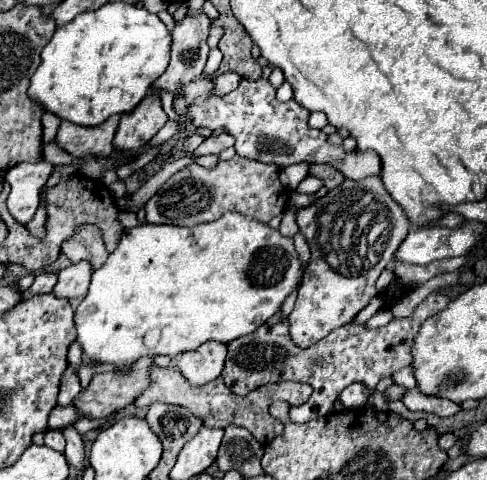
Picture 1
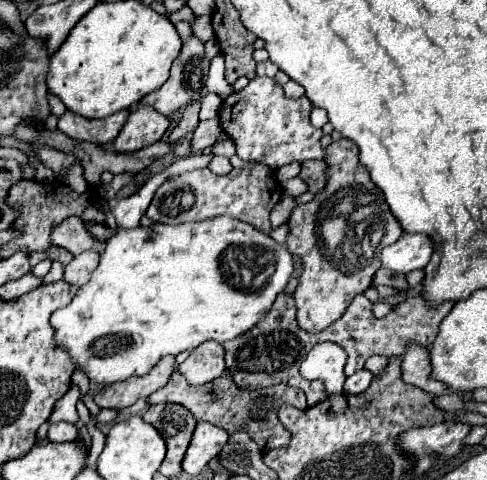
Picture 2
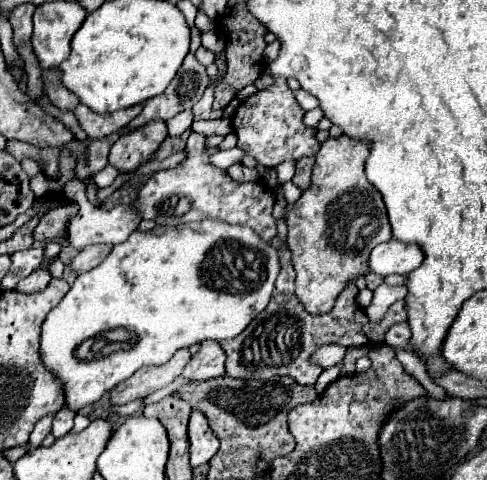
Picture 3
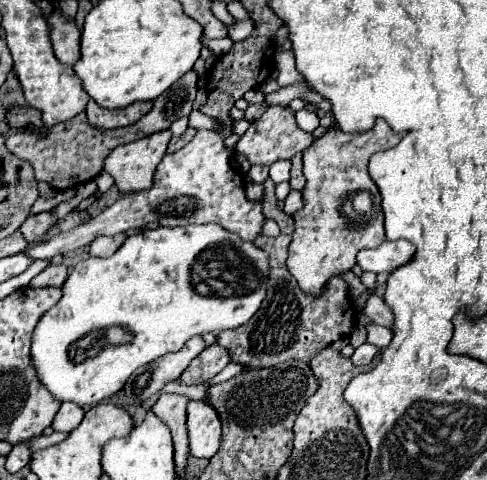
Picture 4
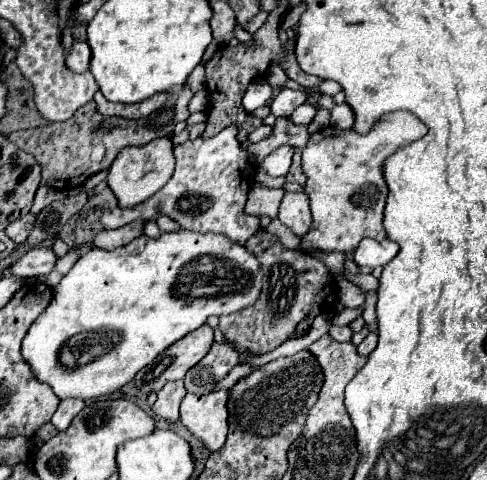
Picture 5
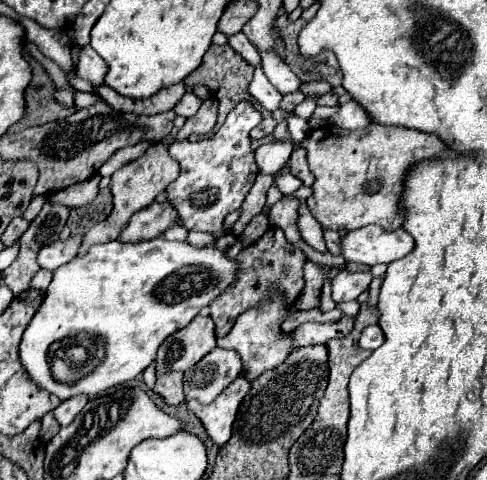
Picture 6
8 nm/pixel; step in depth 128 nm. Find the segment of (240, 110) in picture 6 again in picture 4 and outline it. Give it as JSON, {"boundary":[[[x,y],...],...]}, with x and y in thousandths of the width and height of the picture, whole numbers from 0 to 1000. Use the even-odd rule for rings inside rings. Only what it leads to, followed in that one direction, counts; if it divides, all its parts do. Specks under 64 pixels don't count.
{"boundary":[[[407,271],[402,283],[366,317],[333,329],[316,358],[312,392],[296,400],[271,400],[234,421],[226,433],[205,442],[172,471],[156,471],[140,483],[107,492],[94,504],[70,508],[49,529],[66,542],[103,542],[115,529],[152,525],[185,508],[197,492],[246,488],[267,475],[287,475],[304,463],[324,463],[329,471],[382,471],[382,467],[423,467],[439,463],[456,475],[485,483],[497,500],[522,500],[538,488],[542,446],[538,429],[509,417],[501,404],[501,371],[472,338],[472,313],[456,296],[460,288],[431,271]],[[386,425],[386,429],[382,429]]]}

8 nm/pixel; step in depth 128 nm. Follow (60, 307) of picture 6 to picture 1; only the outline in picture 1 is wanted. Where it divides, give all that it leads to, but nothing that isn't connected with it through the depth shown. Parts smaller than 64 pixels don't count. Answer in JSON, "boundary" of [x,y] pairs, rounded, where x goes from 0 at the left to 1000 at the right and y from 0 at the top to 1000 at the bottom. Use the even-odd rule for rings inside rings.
{"boundary":[[[464,442],[460,450],[452,450],[439,463],[427,467],[407,467],[394,475],[374,475],[374,471],[337,471],[337,467],[296,467],[271,479],[259,479],[251,488],[251,500],[242,508],[242,517],[222,533],[218,550],[209,558],[201,558],[189,571],[189,588],[181,600],[177,621],[168,625],[168,633],[160,638],[156,654],[152,654],[152,675],[156,675],[156,692],[160,692],[160,713],[177,738],[181,750],[197,750],[205,758],[238,758],[242,775],[259,775],[283,746],[292,742],[320,742],[320,738],[341,738],[341,742],[361,742],[370,733],[386,733],[407,725],[411,717],[427,713],[427,708],[444,708],[456,717],[468,717],[501,696],[517,696],[530,679],[546,675],[554,658],[563,658],[583,625],[600,613],[604,600],[612,600],[620,592],[620,546],[612,542],[612,529],[604,521],[604,504],[591,492],[579,492],[571,479],[559,479],[550,467],[538,467],[530,458],[517,458],[513,450],[501,450],[493,442]]]}

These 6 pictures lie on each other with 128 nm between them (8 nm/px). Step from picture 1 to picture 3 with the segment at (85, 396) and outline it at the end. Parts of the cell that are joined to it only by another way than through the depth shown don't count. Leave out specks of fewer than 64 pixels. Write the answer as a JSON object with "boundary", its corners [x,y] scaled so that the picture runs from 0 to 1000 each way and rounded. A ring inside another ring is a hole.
{"boundary":[[[374,725],[361,733],[341,758],[333,763],[304,763],[279,771],[263,792],[255,792],[246,804],[230,808],[226,838],[230,842],[263,842],[271,833],[296,829],[300,821],[312,821],[324,808],[345,804],[357,788],[366,788],[378,771],[378,758],[390,750],[390,733]]]}

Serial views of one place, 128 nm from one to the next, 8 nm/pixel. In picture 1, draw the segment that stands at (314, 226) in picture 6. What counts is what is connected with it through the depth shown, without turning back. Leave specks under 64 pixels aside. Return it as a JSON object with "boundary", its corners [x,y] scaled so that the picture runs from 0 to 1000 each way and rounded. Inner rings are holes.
{"boundary":[[[632,367],[616,388],[612,388],[612,400],[653,400],[657,392],[661,392],[665,383],[661,383],[661,375],[657,371],[649,371],[649,367]]]}

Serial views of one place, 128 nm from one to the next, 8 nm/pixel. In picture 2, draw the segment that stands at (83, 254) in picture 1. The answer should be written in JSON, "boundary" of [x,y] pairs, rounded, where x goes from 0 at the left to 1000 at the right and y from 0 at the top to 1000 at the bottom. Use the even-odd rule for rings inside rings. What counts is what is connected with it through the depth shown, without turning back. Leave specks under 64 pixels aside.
{"boundary":[[[144,450],[123,471],[111,475],[107,508],[123,513],[123,517],[136,517],[152,533],[168,529],[172,521],[197,521],[197,525],[214,521],[214,504],[197,500],[193,492],[185,492],[177,467],[156,450]]]}

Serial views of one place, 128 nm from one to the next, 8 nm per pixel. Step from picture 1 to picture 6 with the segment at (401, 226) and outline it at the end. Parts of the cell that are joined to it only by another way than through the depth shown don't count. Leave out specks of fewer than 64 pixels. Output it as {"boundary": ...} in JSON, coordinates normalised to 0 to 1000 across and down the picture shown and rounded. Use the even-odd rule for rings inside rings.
{"boundary":[[[764,258],[743,271],[702,271],[690,263],[678,263],[674,271],[649,267],[641,271],[616,304],[628,313],[632,346],[637,358],[645,363],[645,383],[641,383],[641,408],[628,417],[637,442],[645,454],[661,467],[661,475],[678,479],[706,479],[723,483],[756,467],[776,467],[789,479],[813,479],[825,467],[821,450],[821,404],[825,404],[825,375],[830,358],[854,342],[854,333],[871,329],[895,329],[895,325],[924,325],[924,313],[912,308],[912,300],[879,275],[858,275],[846,267],[830,263],[780,263]]]}

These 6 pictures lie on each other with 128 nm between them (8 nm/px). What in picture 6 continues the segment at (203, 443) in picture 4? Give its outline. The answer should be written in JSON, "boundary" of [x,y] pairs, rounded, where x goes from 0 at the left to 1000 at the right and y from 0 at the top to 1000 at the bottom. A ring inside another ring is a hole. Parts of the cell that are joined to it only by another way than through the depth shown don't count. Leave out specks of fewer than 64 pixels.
{"boundary":[[[485,788],[435,842],[411,842],[407,833],[382,833],[386,854],[402,863],[402,871],[423,892],[427,908],[444,929],[456,929],[476,908],[476,883],[493,846],[493,833],[513,813],[513,796],[505,788]]]}

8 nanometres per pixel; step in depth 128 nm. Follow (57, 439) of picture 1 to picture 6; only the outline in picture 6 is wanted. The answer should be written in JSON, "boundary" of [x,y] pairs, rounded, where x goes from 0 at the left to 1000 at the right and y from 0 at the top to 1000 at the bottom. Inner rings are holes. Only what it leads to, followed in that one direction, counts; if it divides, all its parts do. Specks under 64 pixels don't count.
{"boundary":[[[152,825],[152,829],[144,829],[144,833],[131,833],[131,838],[111,854],[111,871],[119,875],[123,888],[140,888],[140,883],[156,871],[156,863],[172,850],[177,838],[181,838],[177,825]]]}

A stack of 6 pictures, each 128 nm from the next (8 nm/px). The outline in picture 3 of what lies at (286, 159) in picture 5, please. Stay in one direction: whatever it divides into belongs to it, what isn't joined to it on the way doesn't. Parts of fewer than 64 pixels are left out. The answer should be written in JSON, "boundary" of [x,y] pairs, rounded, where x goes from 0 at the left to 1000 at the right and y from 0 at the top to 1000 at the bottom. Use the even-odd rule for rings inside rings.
{"boundary":[[[579,338],[567,346],[567,363],[571,363],[571,379],[583,383],[591,375],[600,375],[604,367],[604,338]]]}

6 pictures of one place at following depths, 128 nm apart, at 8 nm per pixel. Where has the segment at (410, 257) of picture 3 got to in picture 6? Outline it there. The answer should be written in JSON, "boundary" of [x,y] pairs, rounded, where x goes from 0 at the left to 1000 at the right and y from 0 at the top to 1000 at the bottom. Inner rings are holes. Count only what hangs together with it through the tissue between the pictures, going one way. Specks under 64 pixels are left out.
{"boundary":[[[747,471],[715,483],[702,504],[702,533],[715,546],[739,546],[752,554],[801,550],[834,533],[850,517],[850,500],[825,475],[789,483],[780,471]]]}

